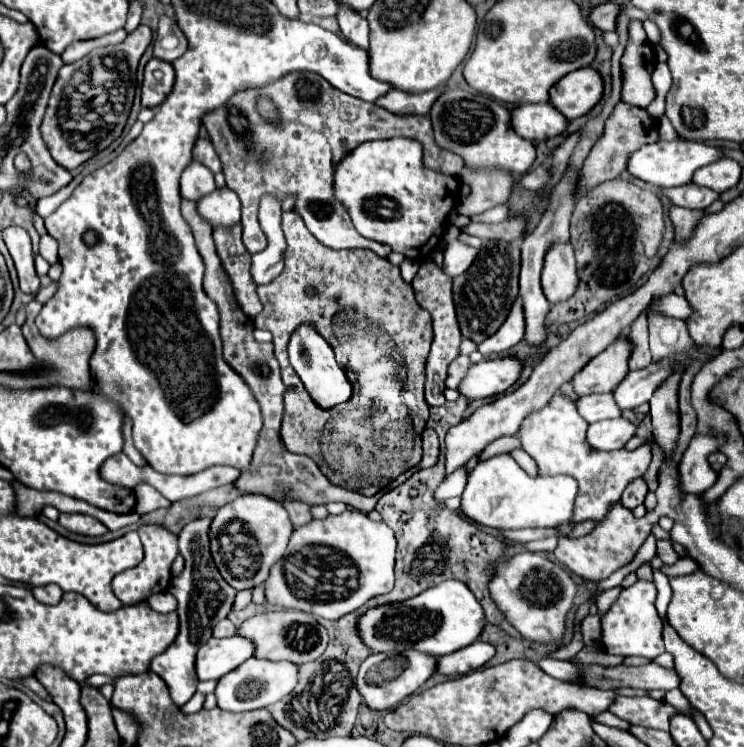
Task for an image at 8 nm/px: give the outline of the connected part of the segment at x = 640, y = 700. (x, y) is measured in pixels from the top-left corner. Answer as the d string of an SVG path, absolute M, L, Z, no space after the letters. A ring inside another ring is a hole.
M617 696L609 710L629 724L639 724L655 730L669 730L669 716L677 714L677 710L667 702L653 700L649 696Z

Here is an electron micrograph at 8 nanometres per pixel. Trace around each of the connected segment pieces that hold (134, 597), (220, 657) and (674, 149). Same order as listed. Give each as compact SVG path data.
M143 524L139 526L139 536L145 548L145 558L139 566L119 572L111 586L113 586L113 594L123 602L123 604L135 604L139 600L149 598L153 592L165 592L169 588L171 582L171 564L179 554L179 536L173 534L171 530L159 526L159 524Z
M241 636L231 638L209 638L205 646L197 652L195 668L197 680L219 680L223 674L237 668L241 662L253 656L253 642Z
M659 140L653 144L645 144L643 148L635 150L629 156L629 164L627 164L627 172L647 184L659 186L659 188L673 188L673 186L683 186L687 182L691 182L693 172L713 160L719 160L723 154L709 144L701 144L701 142L689 142L689 140Z

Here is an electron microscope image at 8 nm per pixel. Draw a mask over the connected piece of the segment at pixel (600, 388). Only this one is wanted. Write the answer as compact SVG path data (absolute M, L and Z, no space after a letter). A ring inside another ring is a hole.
M621 338L607 346L573 376L571 384L579 398L595 392L611 392L615 384L625 378L629 360L629 344L625 344L625 340L627 338Z

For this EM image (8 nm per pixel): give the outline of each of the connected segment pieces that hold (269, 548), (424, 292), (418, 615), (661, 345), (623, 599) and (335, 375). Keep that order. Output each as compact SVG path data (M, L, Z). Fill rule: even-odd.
M241 494L217 510L209 528L209 544L217 570L235 590L261 586L269 568L285 554L291 538L291 522L283 504L263 494Z
M429 258L427 262L421 264L419 272L415 274L413 282L411 282L413 290L415 290L415 298L419 302L421 308L425 308L431 318L433 318L433 344L431 344L431 352L427 358L427 382L425 382L425 400L429 406L439 406L445 404L445 380L447 380L447 368L449 364L459 356L459 346L463 340L463 334L459 330L459 322L455 316L455 304L451 298L451 278L445 276L441 272L441 268Z
M445 580L409 600L369 608L357 620L357 636L371 652L417 650L439 658L475 642L483 630L483 618L473 592L459 580Z
M647 312L649 316L649 346L653 354L653 362L661 362L665 358L677 356L677 354L689 354L693 346L693 340L687 332L687 322L663 314Z
M637 580L631 587L621 590L619 598L609 608L609 612L601 616L605 652L619 656L645 656L651 660L655 660L661 652L665 652L661 638L663 622L655 610L655 596L657 588L651 580Z
M311 324L297 326L297 332L293 332L293 336L289 340L289 362L291 362L293 370L297 372L297 376L301 378L301 382L305 384L313 402L319 404L321 408L333 408L333 406L349 400L351 384L347 380L345 372L335 362L333 348L327 344L325 338L321 338L321 334L317 332L315 326L311 326Z

